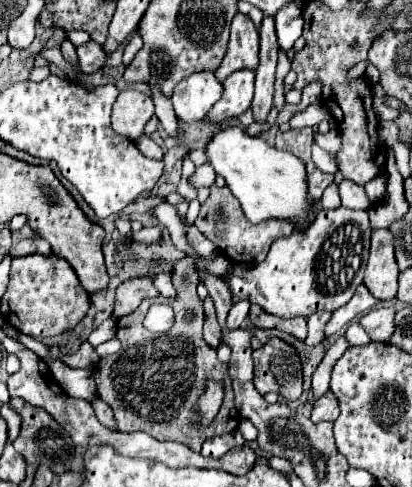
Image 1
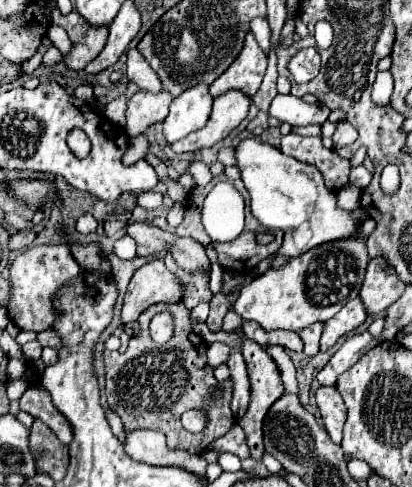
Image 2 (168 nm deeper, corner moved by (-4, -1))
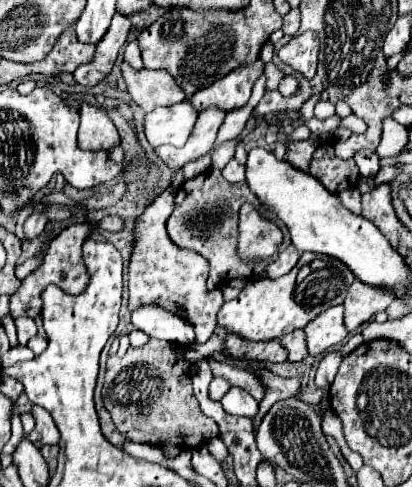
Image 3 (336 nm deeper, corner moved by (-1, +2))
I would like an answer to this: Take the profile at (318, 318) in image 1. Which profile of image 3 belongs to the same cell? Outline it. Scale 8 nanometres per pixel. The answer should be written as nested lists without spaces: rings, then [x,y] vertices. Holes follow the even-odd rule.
[[[293,330],[293,334],[285,334],[281,338],[281,344],[289,350],[289,360],[299,362],[307,356],[307,342],[305,342],[305,332],[303,330]]]

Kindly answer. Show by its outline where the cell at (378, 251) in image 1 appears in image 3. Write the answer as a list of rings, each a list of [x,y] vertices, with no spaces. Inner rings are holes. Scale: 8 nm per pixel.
[[[355,280],[349,288],[345,302],[343,302],[347,330],[353,332],[361,324],[365,324],[373,314],[383,312],[393,302],[393,298],[395,298],[393,290],[369,286],[361,280]]]

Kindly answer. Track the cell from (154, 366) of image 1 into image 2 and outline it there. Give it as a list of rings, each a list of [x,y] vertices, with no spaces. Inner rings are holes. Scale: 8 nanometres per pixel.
[[[176,303],[176,305],[152,305],[146,309],[138,323],[142,333],[130,339],[128,351],[118,355],[118,351],[104,351],[104,365],[106,365],[106,397],[110,409],[122,419],[126,431],[136,429],[152,429],[162,431],[166,435],[170,449],[184,449],[188,453],[204,453],[204,449],[218,437],[222,437],[232,425],[234,415],[230,411],[230,401],[208,401],[210,393],[216,387],[222,387],[226,395],[232,395],[232,381],[228,379],[222,385],[212,375],[212,367],[206,363],[206,343],[190,329],[188,323],[190,311]],[[170,311],[174,317],[174,335],[168,343],[160,345],[152,341],[148,325],[156,313]],[[188,409],[204,409],[206,413],[206,427],[202,433],[190,433],[182,427],[180,417]]]

